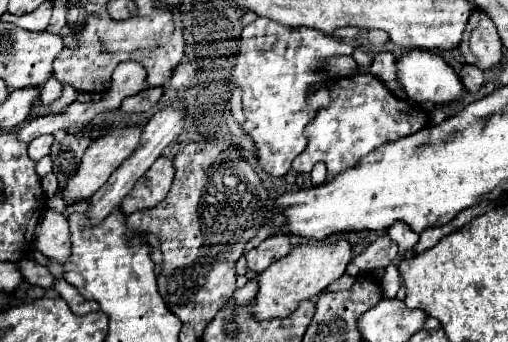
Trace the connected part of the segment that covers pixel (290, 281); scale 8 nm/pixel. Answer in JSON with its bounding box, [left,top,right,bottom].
[253,238,353,320]

